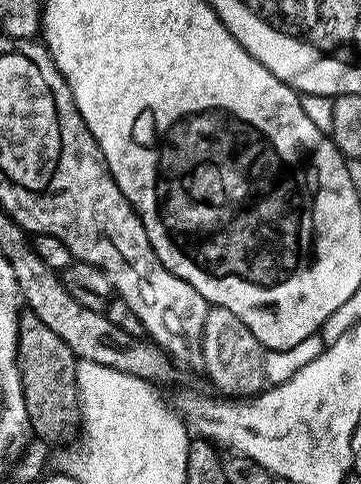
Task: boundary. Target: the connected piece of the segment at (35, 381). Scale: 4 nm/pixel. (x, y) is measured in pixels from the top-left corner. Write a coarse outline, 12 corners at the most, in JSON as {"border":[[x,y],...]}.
{"border":[[37,318],[20,322],[31,431],[81,423],[78,357]]}

